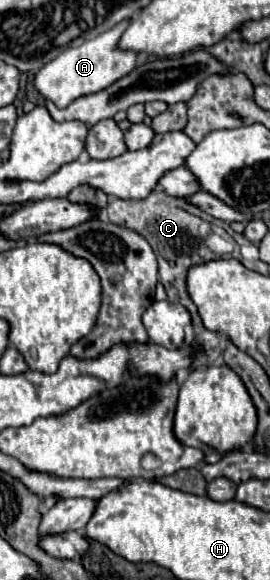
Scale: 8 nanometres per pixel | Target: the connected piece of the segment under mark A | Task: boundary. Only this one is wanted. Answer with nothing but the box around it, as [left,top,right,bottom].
[35,19,137,109]

